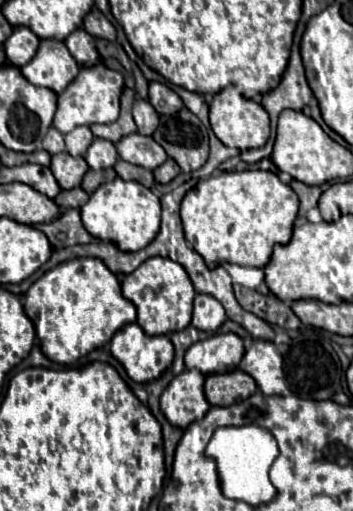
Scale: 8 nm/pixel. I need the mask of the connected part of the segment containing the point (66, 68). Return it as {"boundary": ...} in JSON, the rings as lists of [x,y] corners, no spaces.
{"boundary":[[[58,39],[40,41],[34,59],[22,67],[22,73],[30,83],[48,87],[56,93],[62,93],[66,85],[78,75],[78,71],[78,63],[74,63],[74,57],[70,55],[64,41]]]}

